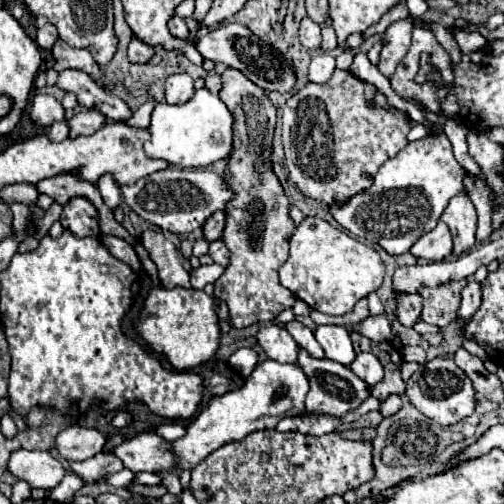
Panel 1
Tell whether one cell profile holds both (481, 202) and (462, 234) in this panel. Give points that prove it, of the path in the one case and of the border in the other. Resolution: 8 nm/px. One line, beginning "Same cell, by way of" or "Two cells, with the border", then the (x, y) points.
Two cells, with the border (464, 192), (467, 193), (469, 199), (471, 199), (473, 205), (475, 206), (475, 209), (477, 210), (478, 227), (476, 232), (476, 240)

